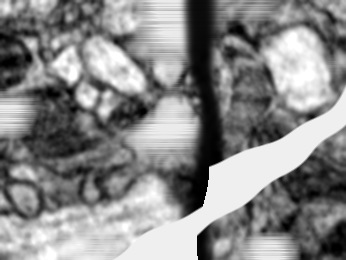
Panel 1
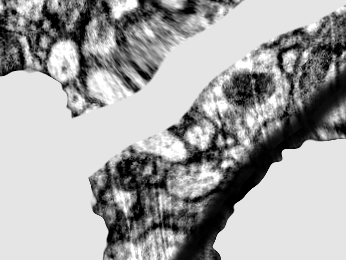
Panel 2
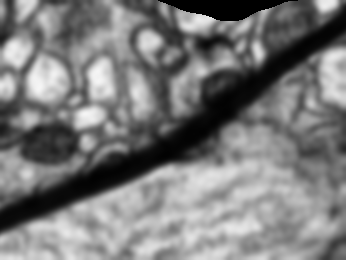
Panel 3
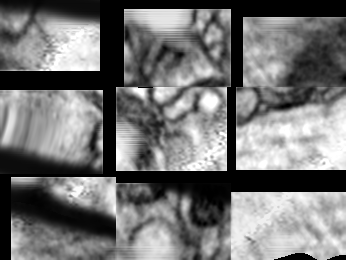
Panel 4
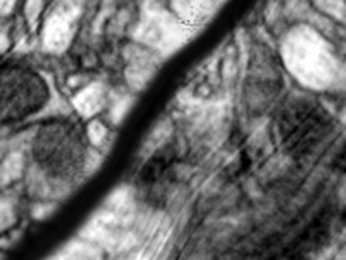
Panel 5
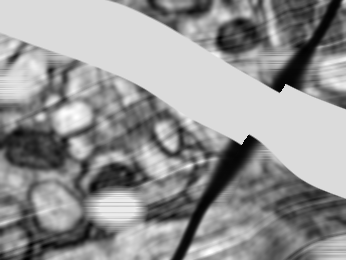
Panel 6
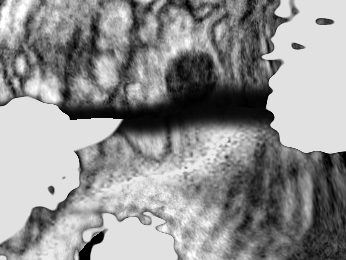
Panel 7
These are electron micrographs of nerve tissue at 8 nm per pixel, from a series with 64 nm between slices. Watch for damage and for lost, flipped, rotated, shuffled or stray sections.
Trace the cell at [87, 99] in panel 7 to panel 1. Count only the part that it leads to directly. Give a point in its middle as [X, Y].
[123, 12]

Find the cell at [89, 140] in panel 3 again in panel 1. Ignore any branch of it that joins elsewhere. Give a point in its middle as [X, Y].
[87, 93]

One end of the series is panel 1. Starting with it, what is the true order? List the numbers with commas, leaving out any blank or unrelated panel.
1, 5, 2, 7, 4, 6, 3

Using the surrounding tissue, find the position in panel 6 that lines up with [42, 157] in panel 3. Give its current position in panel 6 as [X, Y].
[28, 162]

